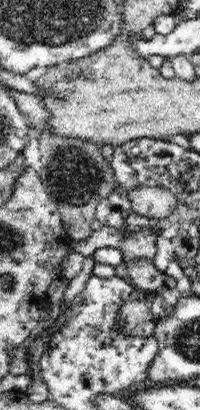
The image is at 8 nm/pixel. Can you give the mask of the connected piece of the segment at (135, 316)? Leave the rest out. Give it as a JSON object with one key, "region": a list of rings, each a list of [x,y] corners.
{"region":[[[148,298],[125,301],[119,309],[118,331],[130,337],[151,337],[158,319],[151,312]]]}

